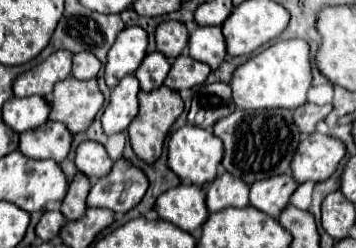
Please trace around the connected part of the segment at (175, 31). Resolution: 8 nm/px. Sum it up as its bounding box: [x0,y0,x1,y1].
[155,21,189,59]

